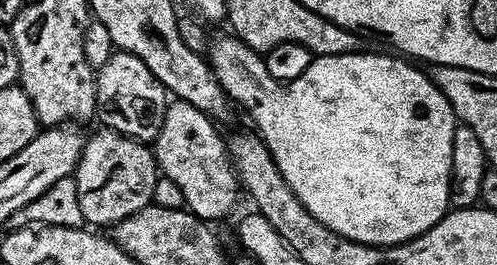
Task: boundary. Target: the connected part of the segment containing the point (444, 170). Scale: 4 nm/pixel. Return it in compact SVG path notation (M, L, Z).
M233 34L225 35L220 37L215 44L213 41L209 45L208 63L210 69L216 74L220 86L231 101L237 107L239 104L244 111L250 112L251 118L254 119L255 125L253 124L253 127L268 146L280 174L284 174L288 186L294 189L296 198L300 198L300 202L309 210L312 218L324 222L324 226L328 226L336 234L340 234L349 240L355 240L361 244L388 246L390 244L403 244L420 234L424 234L424 230L436 226L436 222L440 222L440 218L446 216L448 209L451 207L452 138L456 127L456 117L448 98L444 98L442 91L431 82L425 71L421 72L418 69L421 67L417 63L411 62L398 54L385 56L384 53L373 52L373 50L353 52L352 54L316 56L311 59L308 70L304 70L304 74L300 74L300 78L289 82L280 82L276 78L272 78L272 74L268 74L265 59L259 53L250 49L237 36Z

